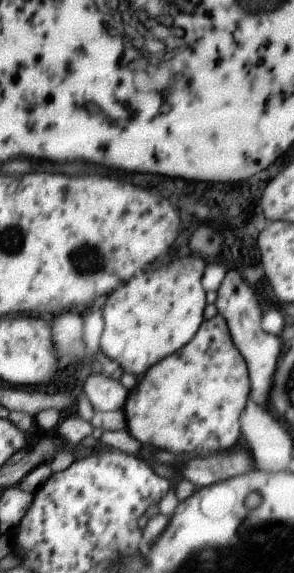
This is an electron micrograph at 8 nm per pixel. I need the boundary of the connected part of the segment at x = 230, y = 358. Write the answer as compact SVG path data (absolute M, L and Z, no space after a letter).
M214 316L210 320L204 320L194 334L194 338L186 344L186 348L180 348L178 352L162 358L160 364L154 364L138 384L128 390L124 403L126 414L126 426L128 432L140 445L148 448L167 450L170 454L208 454L208 452L220 452L228 450L240 436L238 430L238 416L246 404L246 396L250 392L248 384L248 372L242 356L236 352L236 348L230 342L228 328L222 320L222 316Z

